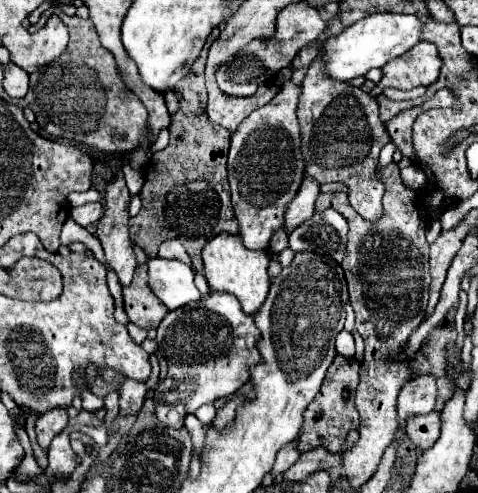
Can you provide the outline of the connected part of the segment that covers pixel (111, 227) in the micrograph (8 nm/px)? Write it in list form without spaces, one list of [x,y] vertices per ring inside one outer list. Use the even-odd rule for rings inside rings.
[[[118,175],[110,185],[108,185],[108,191],[106,191],[106,197],[104,197],[104,217],[98,221],[98,239],[102,243],[102,249],[106,253],[106,261],[108,265],[118,273],[118,279],[122,285],[128,285],[132,281],[132,275],[134,275],[134,269],[138,265],[136,261],[136,255],[134,255],[134,243],[132,243],[132,237],[130,237],[130,225],[128,225],[128,205],[130,205],[130,193],[128,193],[128,187],[124,183],[124,177]]]

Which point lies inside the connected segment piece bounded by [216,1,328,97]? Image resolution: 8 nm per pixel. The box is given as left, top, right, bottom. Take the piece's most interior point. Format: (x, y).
(298, 25)

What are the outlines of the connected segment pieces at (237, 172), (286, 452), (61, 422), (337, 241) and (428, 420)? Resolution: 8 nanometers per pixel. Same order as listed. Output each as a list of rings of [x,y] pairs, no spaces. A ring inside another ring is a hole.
[[[286,81],[278,95],[264,107],[252,111],[236,129],[232,135],[230,143],[230,153],[228,153],[228,181],[230,181],[230,193],[232,193],[232,205],[234,205],[234,215],[240,223],[240,237],[244,245],[252,251],[268,251],[272,233],[276,229],[284,229],[284,213],[292,197],[296,197],[298,187],[304,179],[304,159],[300,151],[300,125],[296,117],[300,101],[300,85]]]
[[[292,441],[288,447],[284,447],[284,449],[278,451],[276,463],[274,463],[274,469],[272,469],[272,475],[274,475],[274,477],[276,477],[276,475],[282,475],[282,473],[300,457],[300,453],[294,451],[294,449],[296,449],[294,443],[296,443],[296,441]]]
[[[64,407],[50,409],[50,413],[44,413],[36,421],[36,439],[38,445],[48,449],[50,441],[68,425],[68,413]]]
[[[326,209],[314,213],[308,221],[290,233],[290,249],[296,253],[310,251],[318,255],[328,255],[334,261],[342,261],[348,243],[348,221],[336,211]]]
[[[440,413],[408,417],[406,433],[416,447],[430,449],[430,445],[440,437]]]

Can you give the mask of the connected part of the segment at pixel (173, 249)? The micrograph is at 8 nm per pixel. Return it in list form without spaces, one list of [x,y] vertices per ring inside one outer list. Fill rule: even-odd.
[[[176,239],[164,241],[164,243],[160,245],[158,255],[160,255],[160,257],[168,257],[168,259],[180,259],[182,263],[190,263],[190,257],[188,257],[184,245],[182,245],[180,241],[176,241]]]

